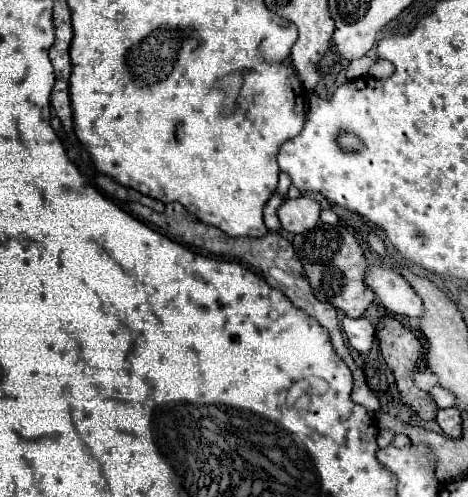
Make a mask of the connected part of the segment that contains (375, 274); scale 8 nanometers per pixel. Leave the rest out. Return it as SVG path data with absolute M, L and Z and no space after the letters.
M370 266L366 276L366 284L376 292L376 302L382 304L390 314L420 320L420 314L424 314L424 304L398 272Z

